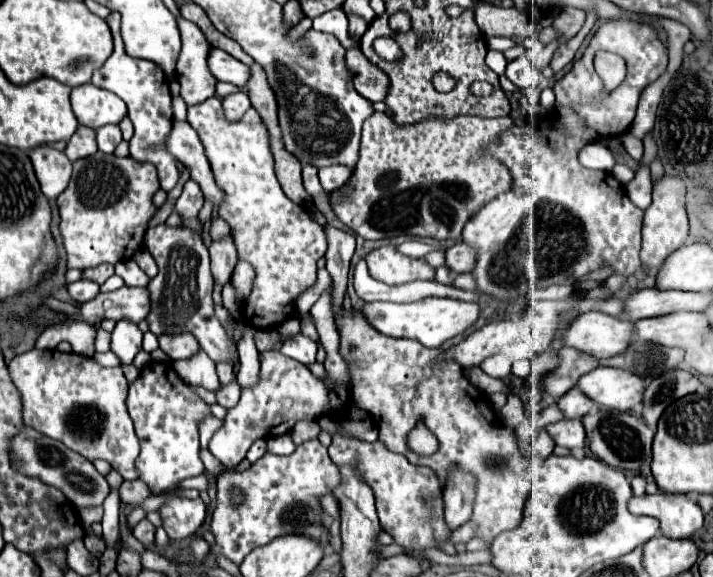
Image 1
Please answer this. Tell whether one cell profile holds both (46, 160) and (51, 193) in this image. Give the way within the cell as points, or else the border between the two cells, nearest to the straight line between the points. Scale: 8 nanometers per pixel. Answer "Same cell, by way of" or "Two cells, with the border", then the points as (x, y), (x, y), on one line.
Same cell, by way of (51, 176)

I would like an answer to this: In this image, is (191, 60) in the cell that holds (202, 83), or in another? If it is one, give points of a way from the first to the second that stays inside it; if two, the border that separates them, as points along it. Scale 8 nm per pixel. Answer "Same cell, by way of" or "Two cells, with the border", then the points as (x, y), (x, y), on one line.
Same cell, by way of (196, 72)

